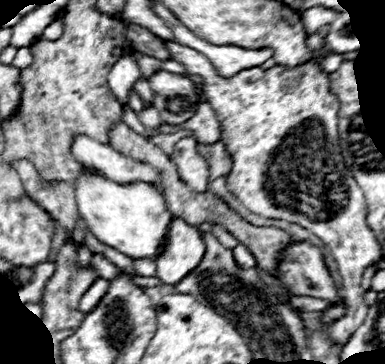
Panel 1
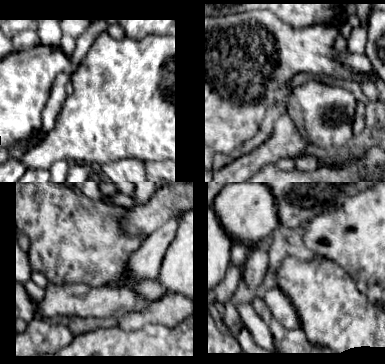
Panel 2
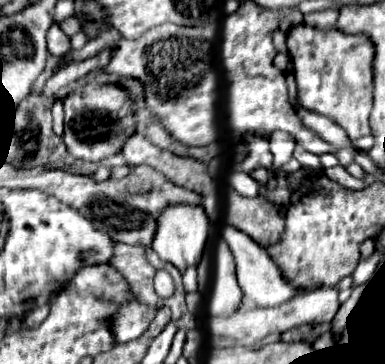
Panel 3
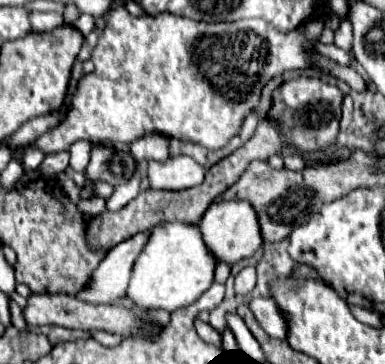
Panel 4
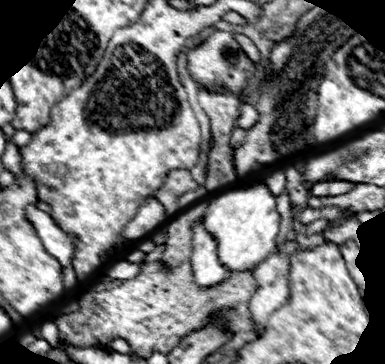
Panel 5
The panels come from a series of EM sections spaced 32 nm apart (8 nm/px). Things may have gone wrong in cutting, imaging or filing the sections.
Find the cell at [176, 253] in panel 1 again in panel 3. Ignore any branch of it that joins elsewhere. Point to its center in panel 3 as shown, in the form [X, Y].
[182, 235]

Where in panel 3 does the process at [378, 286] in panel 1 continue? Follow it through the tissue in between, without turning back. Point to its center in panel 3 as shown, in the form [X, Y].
[57, 42]

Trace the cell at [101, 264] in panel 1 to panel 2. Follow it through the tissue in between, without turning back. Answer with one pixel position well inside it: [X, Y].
[256, 269]

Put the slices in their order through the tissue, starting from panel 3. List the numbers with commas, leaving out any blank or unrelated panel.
3, 4, 2, 5, 1

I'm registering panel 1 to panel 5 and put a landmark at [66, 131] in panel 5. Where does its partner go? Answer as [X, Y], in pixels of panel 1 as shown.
[315, 100]

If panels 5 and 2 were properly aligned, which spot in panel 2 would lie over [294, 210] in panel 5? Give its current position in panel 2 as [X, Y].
[236, 290]

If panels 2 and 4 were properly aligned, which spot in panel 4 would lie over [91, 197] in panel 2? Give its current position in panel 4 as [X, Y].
[74, 205]

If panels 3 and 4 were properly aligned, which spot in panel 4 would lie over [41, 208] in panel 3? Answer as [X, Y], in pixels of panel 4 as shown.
[350, 206]

